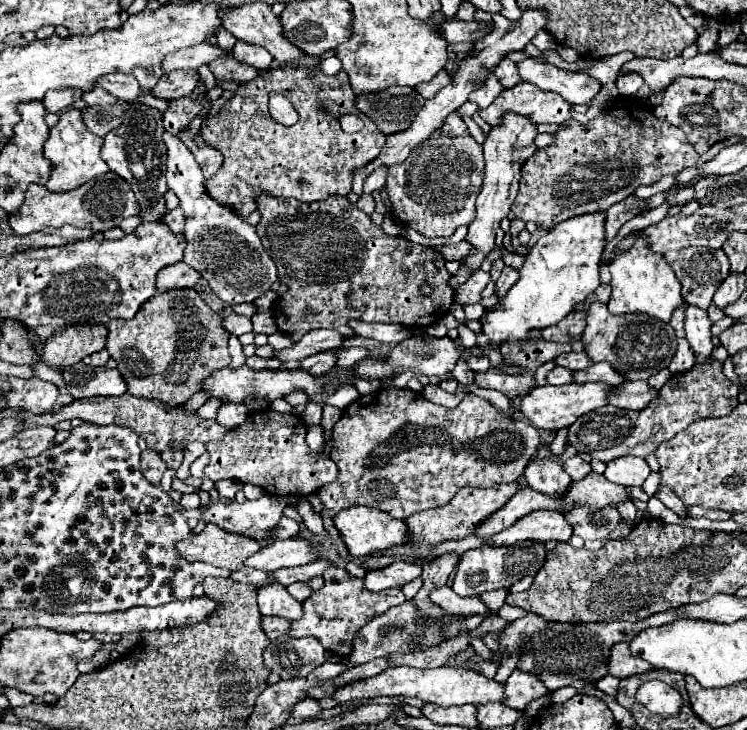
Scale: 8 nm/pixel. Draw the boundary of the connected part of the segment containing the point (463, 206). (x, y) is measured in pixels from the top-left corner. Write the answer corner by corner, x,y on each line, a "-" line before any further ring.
457,113
447,115
445,123
419,147
413,149
413,155
397,167
387,169
387,197
391,201
391,213
399,219
405,227
415,229
425,237
451,237
459,225
469,225
475,217
475,199
477,191
481,189
483,181
483,149
481,145
469,135
467,125

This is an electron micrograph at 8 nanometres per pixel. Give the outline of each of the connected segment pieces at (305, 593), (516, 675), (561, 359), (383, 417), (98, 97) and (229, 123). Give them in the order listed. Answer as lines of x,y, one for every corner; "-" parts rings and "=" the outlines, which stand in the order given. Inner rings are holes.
293,583
293,585
287,587
287,591
289,591
293,597
297,597
299,601
305,601
305,599
311,595
311,587
309,587
307,583
=
515,669
505,683
505,695
503,695
501,703
505,707
525,711
525,707
531,701
545,697
545,695
547,695
547,689
535,675
525,675
523,671
=
571,351
569,355
559,355
559,357
555,359
555,363
561,365
561,367
567,367
567,369
571,369
571,371
579,371
579,369
585,369
585,367
593,365
593,361
587,359
585,351
583,351
583,353
573,353
573,351
=
381,387
345,407
343,417
335,423
329,457
335,461
339,475
333,483
317,491
325,505
321,517
333,517
353,505
365,505
385,511
393,519
407,519
413,513
447,505
461,487
493,487
515,481
525,471
529,459
533,459
537,447
539,431
533,425
511,421
479,395
469,393
457,407
447,409
429,403
421,393
413,393
411,389
=
93,89
93,91
83,93
83,101
89,105
113,105
113,103
117,103
117,99
111,93
107,93
105,89
=
281,65
275,69
267,69
265,73
257,75
253,81
243,83
233,93
233,97
223,103
217,115
203,119
203,125
199,131
201,139
223,155
221,169
209,181
205,181
203,187
211,199
235,211
239,217
249,217
257,209
259,195
295,197
303,203
323,201
331,195
345,197
351,191
353,169
363,167
367,161
373,161
377,153
381,153
381,147
385,147
385,135
381,135
381,131
377,131
377,125
355,107
355,93
349,85
347,73
341,69
337,75
325,75
321,69
317,69
315,75
309,75
309,71
311,67
297,67
297,65
-
269,93
281,93
293,103
293,107
299,113
299,121
295,125
285,127
269,115
269,107
267,107
-
319,103
325,105
327,113
319,111
-
345,113
353,113
361,117
365,121
365,129
359,133
345,133
339,127
339,117

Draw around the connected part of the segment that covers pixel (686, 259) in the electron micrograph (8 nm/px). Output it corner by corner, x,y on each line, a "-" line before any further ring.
687,247
667,251
665,259
671,263
677,279
683,285
683,299
689,305
707,309
717,287
729,275
729,259
723,251
709,247

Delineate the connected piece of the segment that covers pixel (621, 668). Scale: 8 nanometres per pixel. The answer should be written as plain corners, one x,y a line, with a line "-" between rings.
617,643
617,647
613,647
611,657
609,657
609,673
623,679
623,677
631,677
631,675
641,675
653,671
653,667
641,659
641,657
633,657
629,651
629,643

